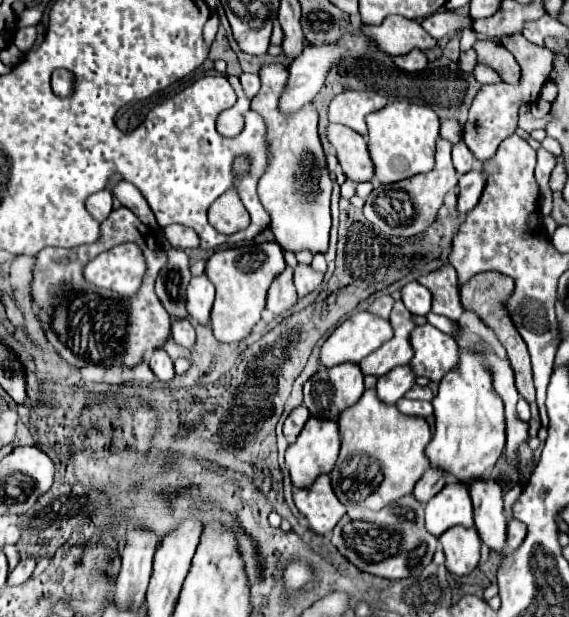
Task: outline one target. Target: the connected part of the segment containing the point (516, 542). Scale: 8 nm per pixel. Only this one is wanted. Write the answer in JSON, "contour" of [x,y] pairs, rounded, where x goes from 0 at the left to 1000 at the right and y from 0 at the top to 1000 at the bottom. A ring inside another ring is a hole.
{"contour":[[[900,840],[893,846],[893,875],[889,875],[893,888],[896,891],[907,891],[917,882],[921,869],[924,869],[924,849],[921,846],[910,846],[907,840]]]}

